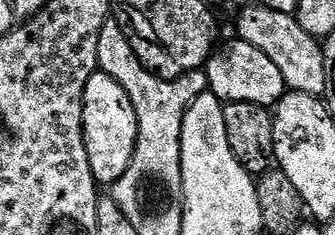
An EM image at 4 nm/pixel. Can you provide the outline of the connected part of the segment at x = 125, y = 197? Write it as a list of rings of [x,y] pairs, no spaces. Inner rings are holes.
[[[113,16],[110,17],[104,24],[104,28],[100,28],[98,70],[108,76],[118,74],[118,78],[126,78],[126,74],[130,74],[130,82],[125,84],[125,86],[130,86],[130,90],[134,90],[134,86],[138,86],[138,82],[142,82],[142,86],[146,86],[146,90],[154,90],[154,94],[158,94],[158,102],[146,102],[146,98],[138,98],[138,102],[142,102],[142,106],[138,106],[135,112],[142,114],[142,124],[138,127],[138,137],[142,140],[142,146],[136,144],[134,153],[138,158],[132,156],[130,163],[134,166],[134,170],[128,168],[128,172],[124,172],[123,178],[126,179],[126,182],[115,182],[112,186],[112,197],[122,198],[122,202],[126,202],[126,210],[134,210],[134,206],[130,206],[130,202],[134,202],[134,194],[138,194],[138,182],[154,182],[154,178],[166,178],[166,182],[174,182],[174,194],[182,194],[184,116],[187,108],[199,96],[207,93],[210,88],[205,69],[193,70],[173,80],[158,78],[154,74],[151,78],[146,78],[148,71],[142,67],[140,59],[134,62],[135,58],[137,56],[134,55],[132,44],[128,44],[120,24]],[[134,78],[138,78],[138,82],[134,82]],[[154,126],[158,126],[158,130],[154,130]],[[146,134],[158,134],[158,142],[154,142],[154,150],[150,150],[150,142],[146,142]]]

